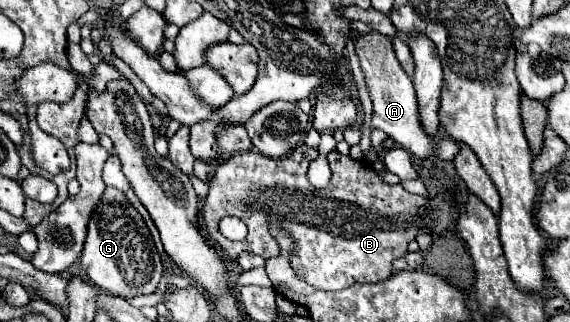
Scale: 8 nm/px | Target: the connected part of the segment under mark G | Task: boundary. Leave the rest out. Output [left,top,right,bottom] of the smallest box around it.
[80,189,164,295]

